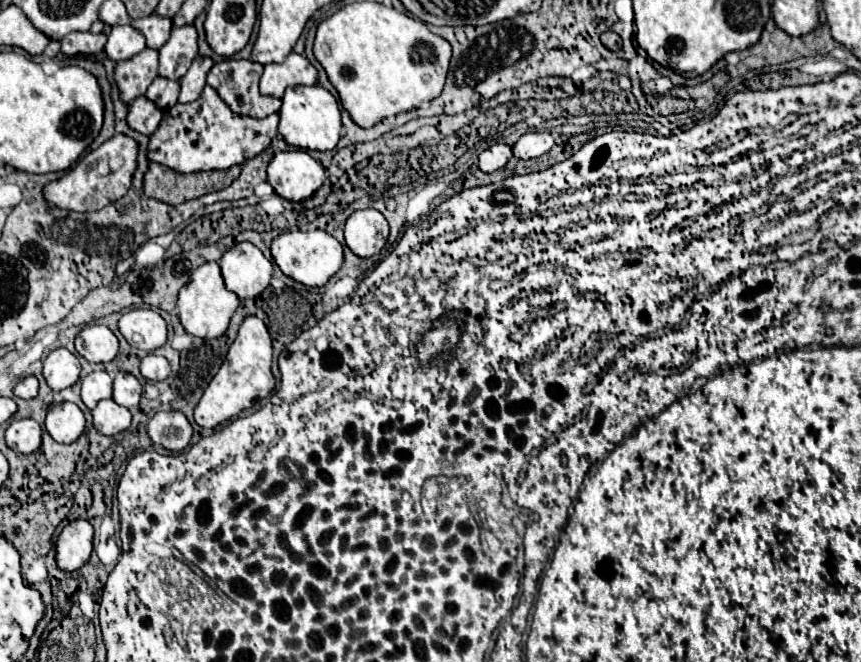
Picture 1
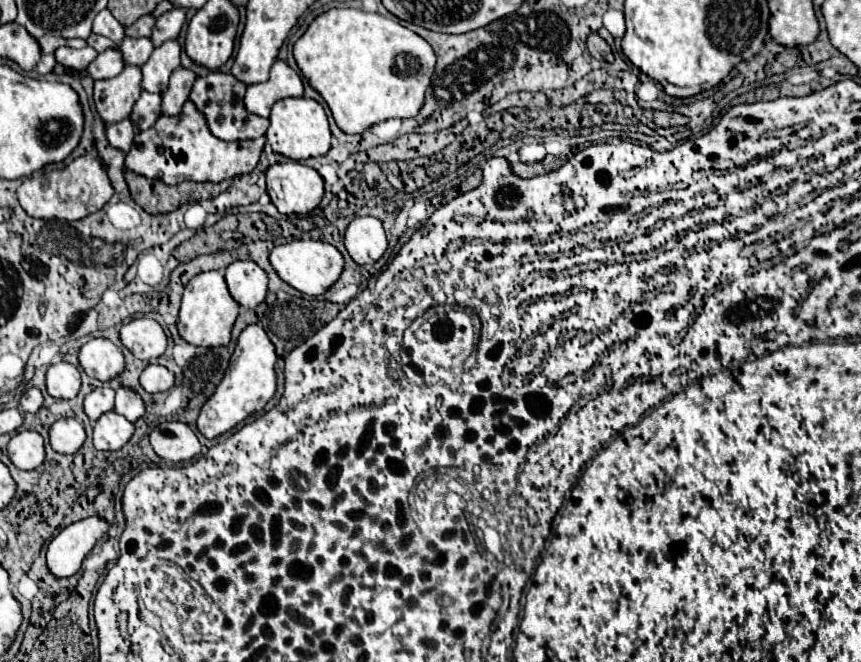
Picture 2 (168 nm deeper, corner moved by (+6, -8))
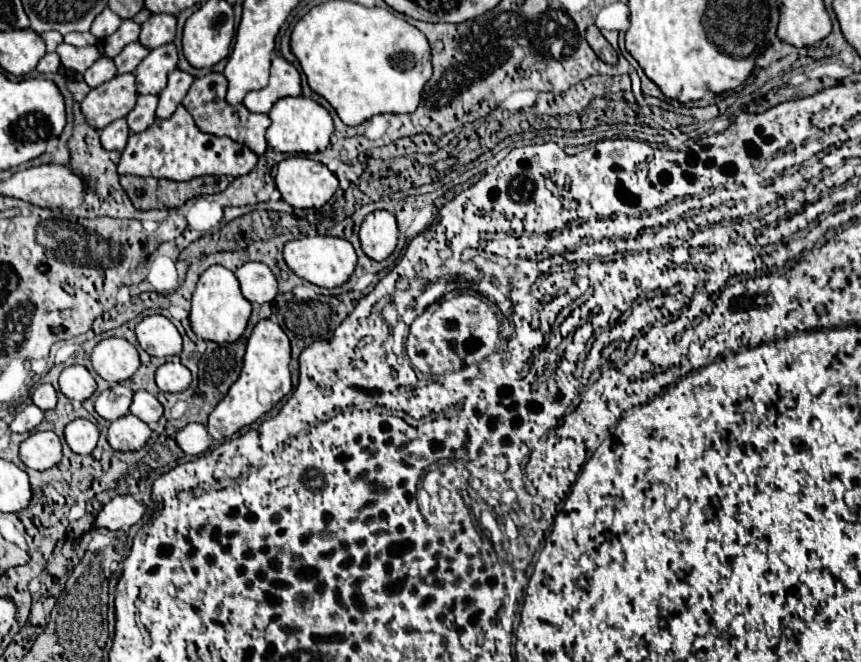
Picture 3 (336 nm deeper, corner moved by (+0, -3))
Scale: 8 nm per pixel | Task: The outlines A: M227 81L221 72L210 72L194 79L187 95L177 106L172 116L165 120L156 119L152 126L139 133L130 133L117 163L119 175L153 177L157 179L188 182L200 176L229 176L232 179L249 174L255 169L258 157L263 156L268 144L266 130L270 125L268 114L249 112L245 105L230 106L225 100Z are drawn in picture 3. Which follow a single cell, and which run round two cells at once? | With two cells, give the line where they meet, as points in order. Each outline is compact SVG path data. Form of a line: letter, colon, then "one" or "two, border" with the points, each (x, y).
A: two, border (181, 105), (192, 117), (194, 125), (202, 132), (230, 137), (246, 145), (257, 157)

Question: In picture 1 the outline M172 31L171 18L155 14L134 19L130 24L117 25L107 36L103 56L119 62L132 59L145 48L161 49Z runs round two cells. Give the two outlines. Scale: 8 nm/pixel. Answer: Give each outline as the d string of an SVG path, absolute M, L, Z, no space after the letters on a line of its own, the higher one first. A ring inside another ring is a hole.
M155 14L140 19L134 19L130 23L144 35L147 48L161 49L165 45L172 31L171 18L163 18Z
M131 24L117 25L107 36L103 56L119 62L132 59L147 48L145 37Z

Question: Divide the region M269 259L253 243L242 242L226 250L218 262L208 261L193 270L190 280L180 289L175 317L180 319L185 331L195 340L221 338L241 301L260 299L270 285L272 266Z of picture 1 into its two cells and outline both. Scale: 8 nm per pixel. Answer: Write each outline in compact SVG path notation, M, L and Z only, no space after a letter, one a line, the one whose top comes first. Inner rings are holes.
M242 242L234 245L226 250L218 263L225 287L236 293L240 301L253 302L253 297L259 300L260 295L270 285L272 263L253 243Z
M208 261L193 270L190 280L180 289L175 317L180 319L185 331L194 336L195 340L221 338L229 328L240 302L238 295L225 287L219 263Z

